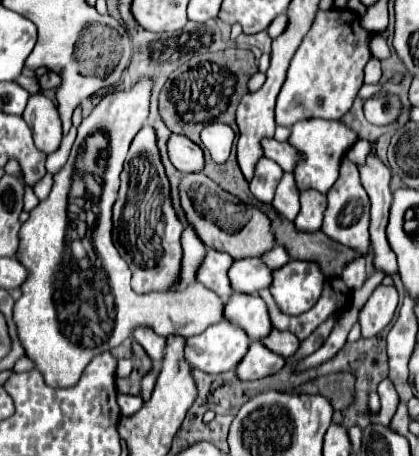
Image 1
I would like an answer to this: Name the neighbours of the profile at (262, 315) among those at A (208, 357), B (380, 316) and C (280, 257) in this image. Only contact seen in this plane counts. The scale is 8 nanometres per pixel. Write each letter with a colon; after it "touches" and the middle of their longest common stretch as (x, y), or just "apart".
A: touches (240, 328)
B: apart
C: apart

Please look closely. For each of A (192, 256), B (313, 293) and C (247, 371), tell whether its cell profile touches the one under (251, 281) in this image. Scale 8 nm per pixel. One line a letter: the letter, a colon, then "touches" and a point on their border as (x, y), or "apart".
A: apart
B: touches (271, 280)
C: apart

